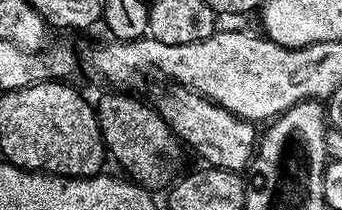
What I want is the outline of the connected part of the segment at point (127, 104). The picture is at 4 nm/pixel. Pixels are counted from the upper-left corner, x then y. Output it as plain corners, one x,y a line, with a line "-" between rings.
108,92
95,103
96,119
102,132
105,151
125,170
131,181
149,192
163,191
177,181
180,170
182,143
155,105
147,106
132,92

